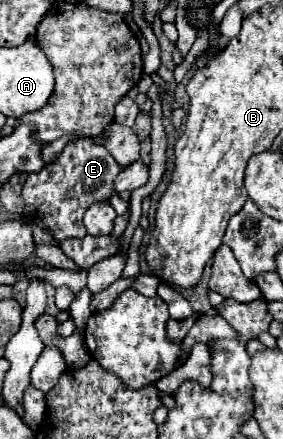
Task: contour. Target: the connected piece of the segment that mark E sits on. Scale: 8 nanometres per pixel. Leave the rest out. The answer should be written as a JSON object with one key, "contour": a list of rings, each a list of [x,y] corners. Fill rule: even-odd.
{"contour":[[[88,137],[72,141],[64,147],[54,163],[46,165],[40,173],[28,175],[22,189],[22,197],[26,201],[24,219],[30,225],[38,225],[50,231],[58,241],[82,239],[86,235],[86,227],[82,225],[84,211],[94,203],[110,201],[110,197],[116,193],[114,179],[120,171],[120,165],[116,165],[106,147],[96,145]]]}

